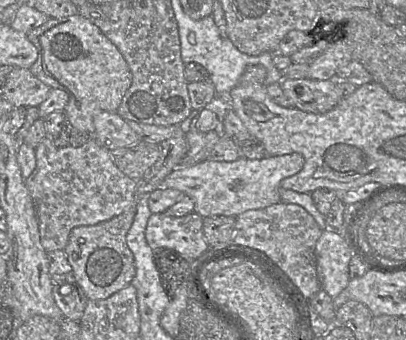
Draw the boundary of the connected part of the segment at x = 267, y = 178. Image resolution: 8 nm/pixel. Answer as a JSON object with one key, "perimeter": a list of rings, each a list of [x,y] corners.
{"perimeter":[[[299,153],[266,156],[261,159],[240,157],[235,161],[205,160],[190,167],[173,170],[159,188],[173,188],[189,196],[195,204],[195,212],[202,218],[212,216],[238,216],[253,209],[261,209],[281,201],[280,183],[283,179],[298,173],[304,166],[304,157]]]}

